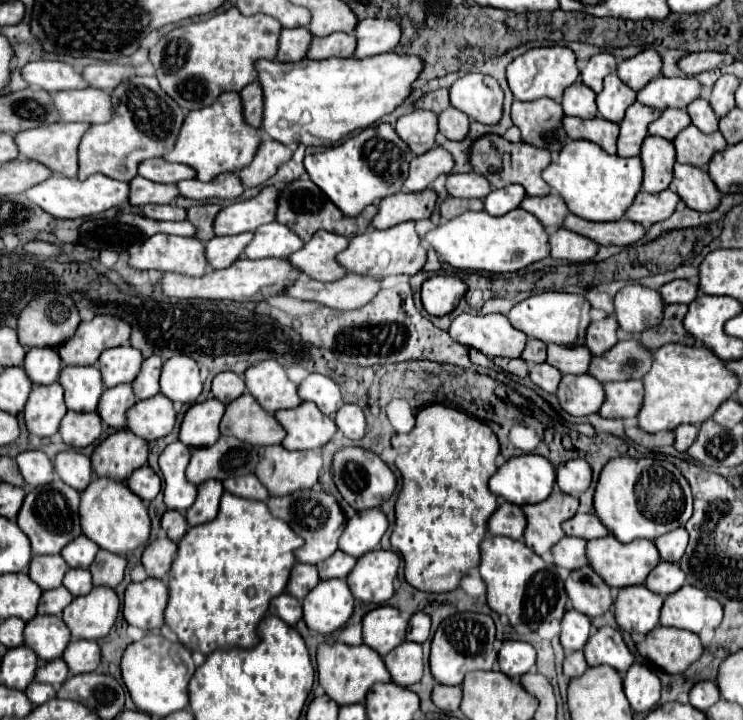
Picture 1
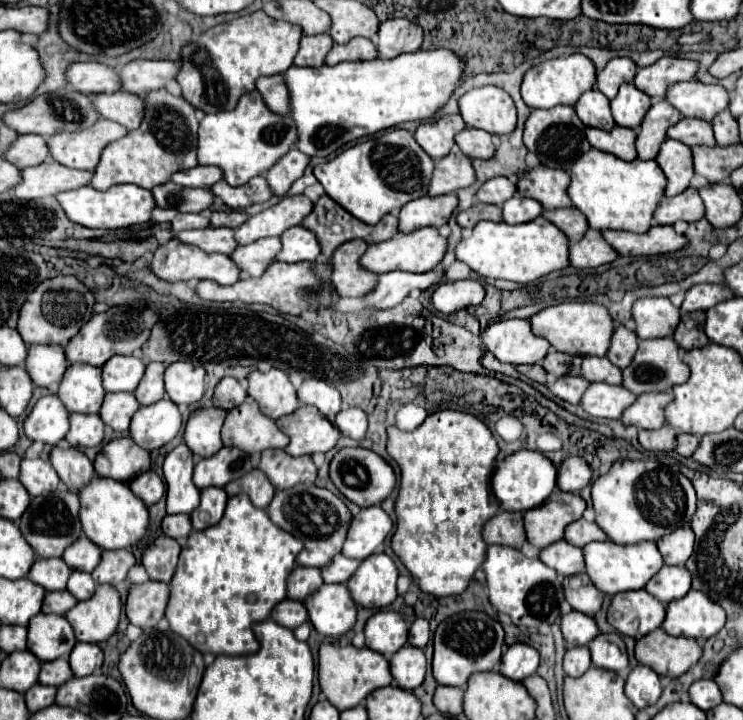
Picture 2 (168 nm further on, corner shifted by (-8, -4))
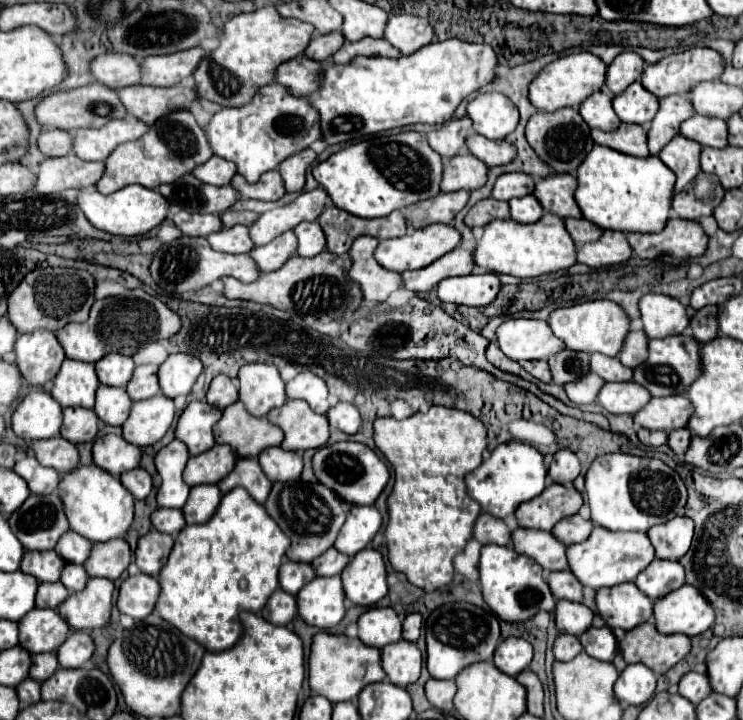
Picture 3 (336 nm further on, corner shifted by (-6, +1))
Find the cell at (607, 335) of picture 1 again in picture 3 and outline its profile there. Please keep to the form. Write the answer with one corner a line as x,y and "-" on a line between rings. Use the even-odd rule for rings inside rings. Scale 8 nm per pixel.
631,330
617,356
619,356
621,364
627,368
639,366
647,358
647,336
645,336
645,332
643,330

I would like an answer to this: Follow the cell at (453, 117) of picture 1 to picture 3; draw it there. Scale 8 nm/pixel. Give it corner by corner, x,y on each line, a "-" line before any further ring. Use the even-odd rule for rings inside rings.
469,134
465,146
473,156
477,156
487,166
507,164
515,158
515,146
507,140
489,140
481,134

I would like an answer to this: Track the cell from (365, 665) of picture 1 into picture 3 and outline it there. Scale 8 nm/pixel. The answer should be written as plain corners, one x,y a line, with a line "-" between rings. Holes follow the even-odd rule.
319,632
313,636
311,656
309,656
309,686
315,694
329,698
333,704
343,700
355,700
363,686
385,680
385,672
381,668
381,650
373,646
365,646
359,640
351,640
347,636

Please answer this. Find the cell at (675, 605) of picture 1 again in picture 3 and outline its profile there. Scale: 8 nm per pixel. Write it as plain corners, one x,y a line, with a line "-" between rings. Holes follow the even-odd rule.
681,586
663,600
655,602
653,608
655,626
663,634
687,634
697,636
709,630
715,622
715,610
707,598
695,586

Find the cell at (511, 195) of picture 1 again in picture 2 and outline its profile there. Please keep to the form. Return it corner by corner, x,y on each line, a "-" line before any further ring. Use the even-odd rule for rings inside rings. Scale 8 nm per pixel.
511,197
503,203
503,221
509,225
515,223
529,223
529,219
537,219
543,213
543,207
527,197

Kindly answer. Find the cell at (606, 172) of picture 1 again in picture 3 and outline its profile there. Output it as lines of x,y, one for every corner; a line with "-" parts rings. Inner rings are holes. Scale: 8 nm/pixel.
595,144
591,154
577,168
575,202
583,218
599,228
619,232
659,232
669,220
675,174
657,156
637,158

